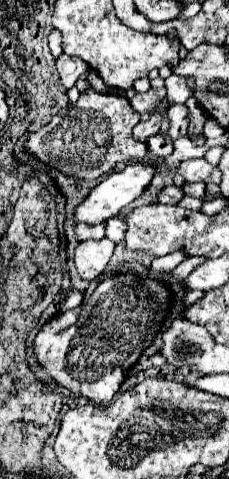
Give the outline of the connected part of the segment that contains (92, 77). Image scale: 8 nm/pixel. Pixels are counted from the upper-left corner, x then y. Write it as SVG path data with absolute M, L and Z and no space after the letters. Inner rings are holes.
M88 71L86 81L88 81L90 87L92 87L94 91L98 91L98 93L110 93L110 91L112 91L112 89L108 89L108 87L102 83L102 77L100 77L96 71Z

